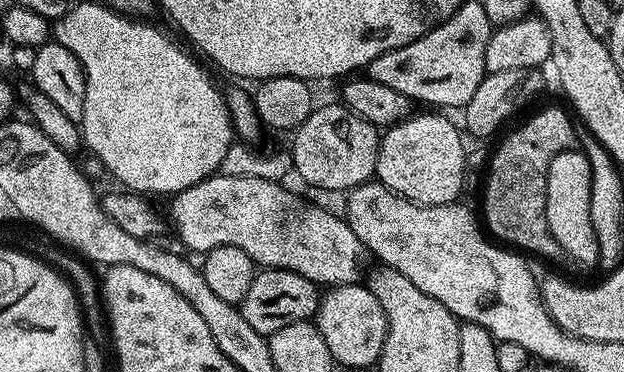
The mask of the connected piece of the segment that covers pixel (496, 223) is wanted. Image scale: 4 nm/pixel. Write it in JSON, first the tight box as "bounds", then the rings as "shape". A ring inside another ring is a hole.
{"bounds":[482,105,577,265],"shape":[[[552,105],[534,114],[521,129],[506,134],[504,142],[496,151],[494,149],[494,156],[487,163],[486,180],[482,185],[482,221],[487,232],[505,246],[545,257],[556,265],[565,264],[566,258],[546,223],[546,179],[553,159],[577,144],[573,118],[569,110],[564,109]]]}

